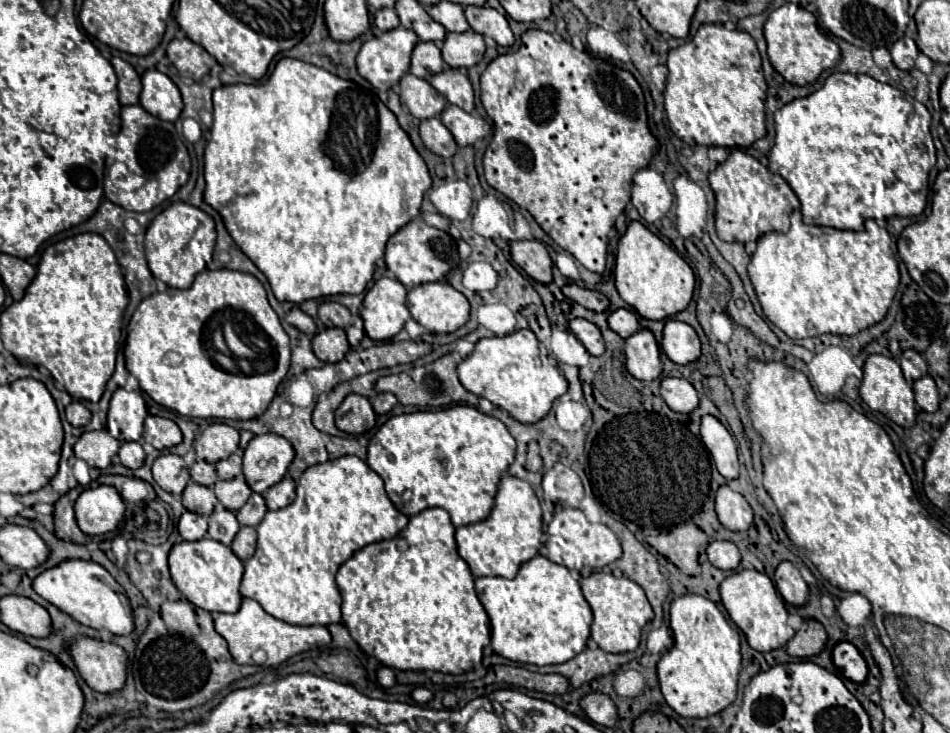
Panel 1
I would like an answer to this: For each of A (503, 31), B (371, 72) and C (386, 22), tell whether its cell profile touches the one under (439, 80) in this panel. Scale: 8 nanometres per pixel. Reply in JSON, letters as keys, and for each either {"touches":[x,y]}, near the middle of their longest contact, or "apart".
{"A":"apart","B":"apart","C":"apart"}

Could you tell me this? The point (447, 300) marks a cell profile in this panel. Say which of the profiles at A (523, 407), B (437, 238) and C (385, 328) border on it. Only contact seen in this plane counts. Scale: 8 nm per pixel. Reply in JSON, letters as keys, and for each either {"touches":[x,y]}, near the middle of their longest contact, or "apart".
{"A":"apart","B":{"touches":[428,282]},"C":{"touches":[406,305]}}

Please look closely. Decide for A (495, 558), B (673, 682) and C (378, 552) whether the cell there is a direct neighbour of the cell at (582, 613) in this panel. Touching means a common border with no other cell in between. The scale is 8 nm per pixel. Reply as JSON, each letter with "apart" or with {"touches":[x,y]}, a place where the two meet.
{"A":{"touches":[503,576]},"B":"apart","C":{"touches":[484,610]}}

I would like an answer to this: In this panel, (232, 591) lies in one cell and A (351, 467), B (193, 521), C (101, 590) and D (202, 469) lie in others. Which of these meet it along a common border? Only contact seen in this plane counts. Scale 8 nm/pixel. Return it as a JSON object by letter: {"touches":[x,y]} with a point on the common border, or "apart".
{"A":{"touches":[240,580]},"B":{"touches":[193,540]},"C":"apart","D":"apart"}

